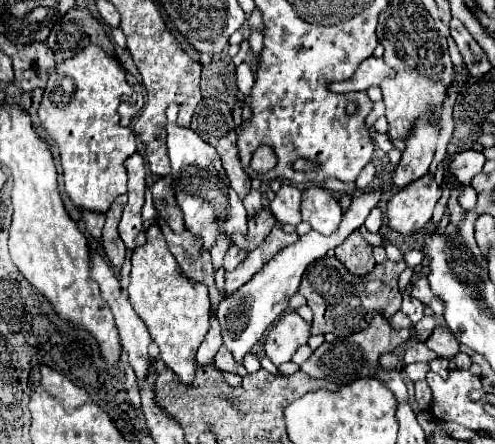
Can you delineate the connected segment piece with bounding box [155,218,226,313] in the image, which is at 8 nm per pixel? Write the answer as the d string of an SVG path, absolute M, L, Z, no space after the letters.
M156 218L156 223L163 231L163 237L175 255L177 263L181 265L185 277L205 283L209 287L209 297L211 304L215 303L213 311L216 313L217 305L226 297L217 289L215 277L213 277L213 265L211 265L211 253L203 249L201 237L195 237L193 233L185 231L183 235L175 235L169 225L162 219Z

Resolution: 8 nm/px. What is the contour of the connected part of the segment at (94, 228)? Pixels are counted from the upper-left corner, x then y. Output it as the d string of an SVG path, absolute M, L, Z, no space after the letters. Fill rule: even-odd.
M83 211L83 219L87 225L87 231L95 237L101 239L101 231L105 225L105 213L91 213L91 211Z

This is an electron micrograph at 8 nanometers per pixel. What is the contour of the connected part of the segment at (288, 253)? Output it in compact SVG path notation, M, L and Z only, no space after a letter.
M375 187L375 189L369 189L361 195L355 195L351 199L351 205L349 209L343 213L343 221L339 225L339 229L335 233L331 233L329 237L321 235L321 233L315 233L313 229L299 237L297 243L291 243L287 247L283 247L271 261L267 261L263 265L263 269L259 273L255 273L245 285L241 285L233 295L229 295L217 309L217 319L223 327L223 345L233 351L233 357L237 363L243 361L243 355L251 351L251 347L263 337L265 329L287 309L287 301L291 295L297 293L299 289L299 283L301 283L301 277L307 269L307 265L319 257L323 257L329 249L335 249L337 245L341 245L345 241L345 237L359 229L367 215L371 213L373 207L377 207L379 199L383 195L383 189L381 187Z

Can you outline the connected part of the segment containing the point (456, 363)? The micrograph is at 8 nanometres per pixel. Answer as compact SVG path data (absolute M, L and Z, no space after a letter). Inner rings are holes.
M459 352L453 359L450 360L451 370L468 370L471 365L471 358L467 354L461 352Z

